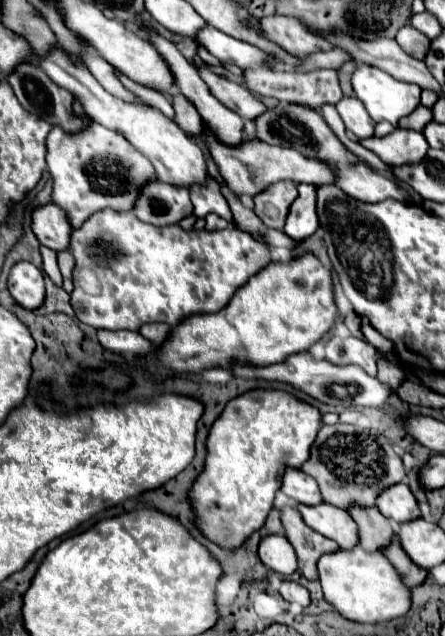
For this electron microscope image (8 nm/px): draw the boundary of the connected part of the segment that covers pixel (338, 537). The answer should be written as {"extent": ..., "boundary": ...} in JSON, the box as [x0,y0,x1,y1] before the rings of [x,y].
{"extent":[296,501,358,549],"boundary":[[[324,501],[318,507],[302,507],[302,503],[296,503],[296,509],[310,529],[334,539],[342,549],[350,549],[358,543],[358,527],[354,519],[340,507],[330,507]]]}

